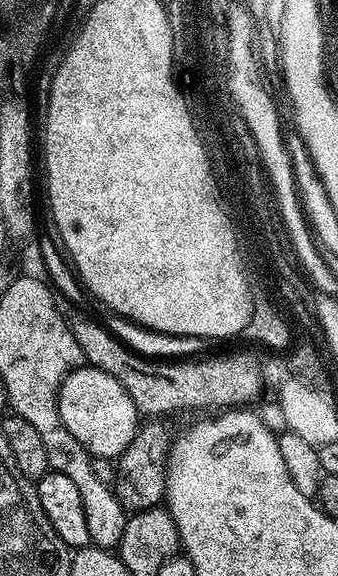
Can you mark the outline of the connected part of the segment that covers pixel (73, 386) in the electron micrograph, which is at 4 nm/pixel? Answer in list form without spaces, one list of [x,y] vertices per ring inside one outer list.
[[[89,364],[79,366],[60,384],[58,411],[64,428],[96,458],[118,459],[124,448],[132,444],[140,425],[138,409],[132,404],[132,396],[124,392],[124,384],[116,376],[108,376],[108,372]]]

